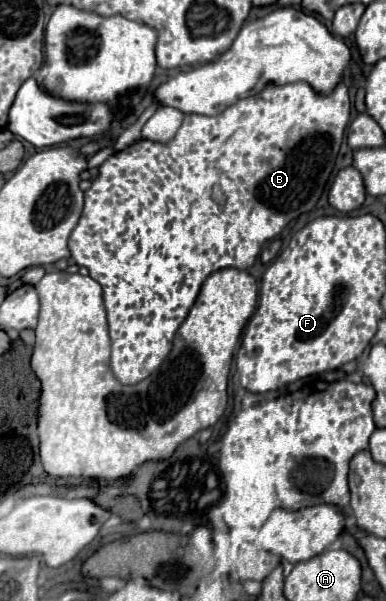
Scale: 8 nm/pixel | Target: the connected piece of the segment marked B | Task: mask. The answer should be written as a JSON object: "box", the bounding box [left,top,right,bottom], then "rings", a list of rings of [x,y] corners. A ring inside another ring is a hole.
{"box":[69,81,351,385],"rings":[[[299,81],[299,83],[289,83],[289,85],[265,85],[263,91],[259,91],[253,97],[245,97],[239,99],[237,103],[229,105],[227,111],[207,117],[207,115],[185,115],[183,125],[179,127],[177,135],[173,137],[173,141],[169,143],[153,143],[147,139],[141,139],[137,143],[133,143],[129,149],[111,155],[101,167],[99,167],[99,175],[97,179],[91,183],[91,189],[85,191],[85,207],[83,207],[83,215],[77,223],[77,227],[73,229],[71,237],[69,237],[69,251],[73,261],[79,267],[87,267],[89,275],[101,283],[103,287],[103,299],[105,299],[105,309],[107,309],[107,319],[109,319],[109,335],[111,335],[111,371],[113,375],[123,383],[123,385],[135,385],[143,379],[147,379],[153,371],[159,369],[159,365],[163,363],[163,359],[169,355],[171,347],[173,347],[173,337],[179,329],[179,325],[185,321],[191,305],[197,299],[197,293],[201,289],[201,283],[219,269],[225,267],[233,267],[233,269],[249,269],[253,267],[261,245],[265,241],[271,241],[273,237],[277,237],[283,227],[297,219],[299,215],[311,211],[335,165],[335,157],[339,153],[341,141],[343,141],[343,133],[345,127],[349,123],[351,117],[351,99],[349,99],[349,89],[345,87],[345,83],[341,81],[329,95],[319,95],[313,91],[311,85]],[[215,185],[221,187],[221,201],[215,199]]]}

